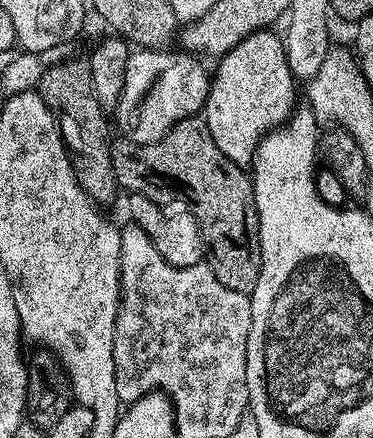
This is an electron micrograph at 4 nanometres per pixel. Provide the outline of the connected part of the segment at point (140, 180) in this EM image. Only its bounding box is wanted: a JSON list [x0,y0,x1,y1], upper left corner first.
[111,115,261,293]

